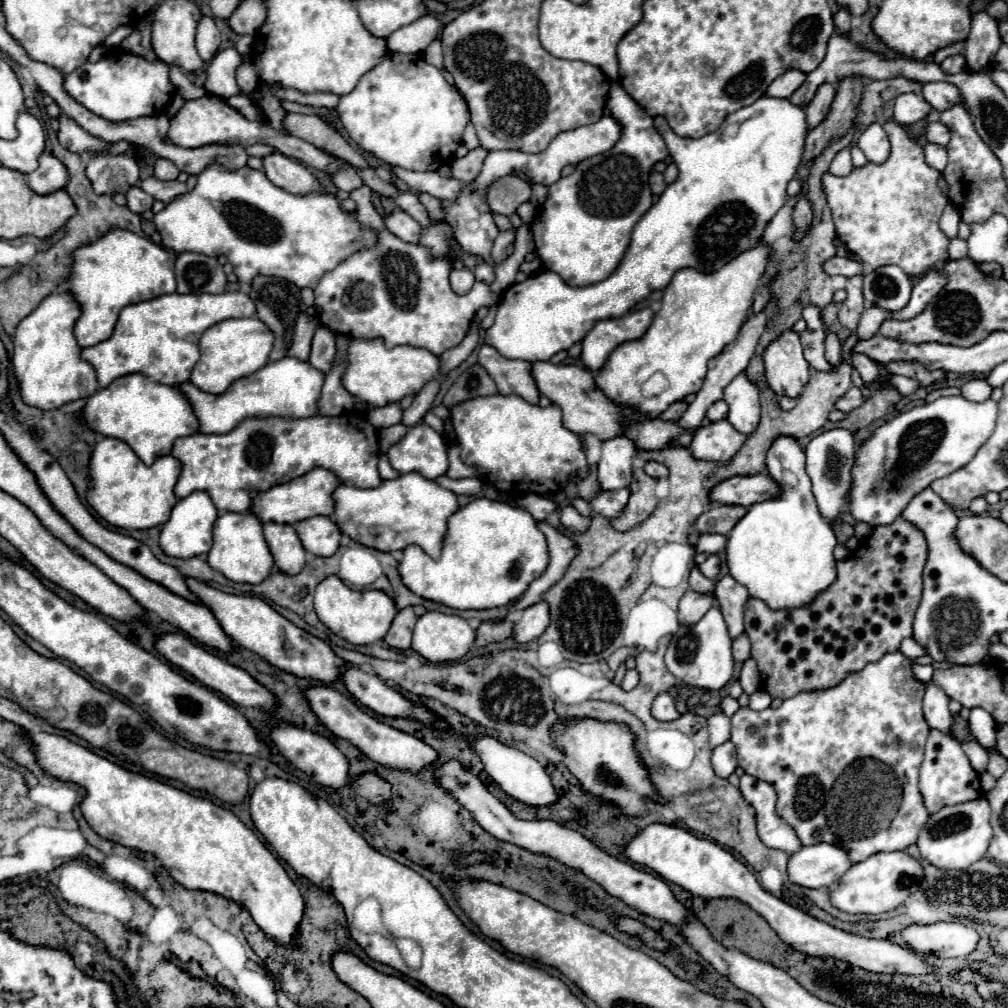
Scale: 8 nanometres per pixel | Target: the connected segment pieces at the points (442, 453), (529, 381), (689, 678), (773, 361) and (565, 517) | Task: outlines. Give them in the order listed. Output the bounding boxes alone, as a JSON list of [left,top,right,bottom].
[[388,422,448,480],[478,344,540,404],[666,606,734,690],[764,330,810,396],[556,508,590,532]]

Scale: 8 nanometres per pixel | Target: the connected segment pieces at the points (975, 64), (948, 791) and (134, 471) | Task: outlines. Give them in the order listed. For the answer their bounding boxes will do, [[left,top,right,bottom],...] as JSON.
[[964,12,1002,68],[920,730,982,814],[88,438,182,530]]

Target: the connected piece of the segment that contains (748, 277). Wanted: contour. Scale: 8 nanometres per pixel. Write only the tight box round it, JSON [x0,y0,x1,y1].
[596,240,772,416]

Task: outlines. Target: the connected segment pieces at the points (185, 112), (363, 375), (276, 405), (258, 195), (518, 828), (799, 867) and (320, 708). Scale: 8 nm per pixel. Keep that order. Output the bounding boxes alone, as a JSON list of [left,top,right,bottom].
[[166,94,336,172],[344,340,440,406],[180,358,324,434],[154,164,378,288],[434,760,688,926],[788,844,852,888],[302,686,436,772]]

